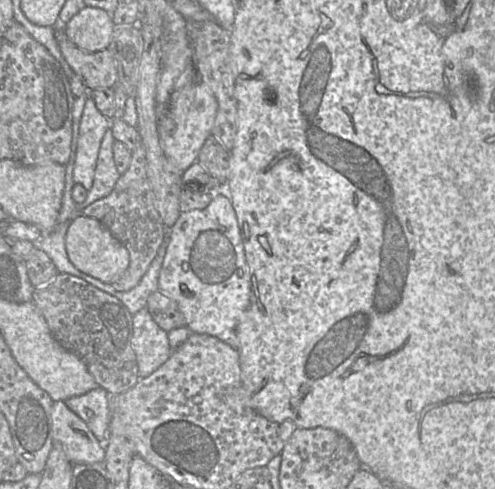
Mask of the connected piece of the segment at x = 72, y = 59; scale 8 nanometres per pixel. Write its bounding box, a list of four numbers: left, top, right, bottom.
[56,24,117,91]

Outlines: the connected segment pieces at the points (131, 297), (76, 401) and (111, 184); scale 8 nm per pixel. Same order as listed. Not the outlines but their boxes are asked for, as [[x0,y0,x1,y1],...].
[[36,193,251,350],[66,387,111,444],[75,128,120,216]]

